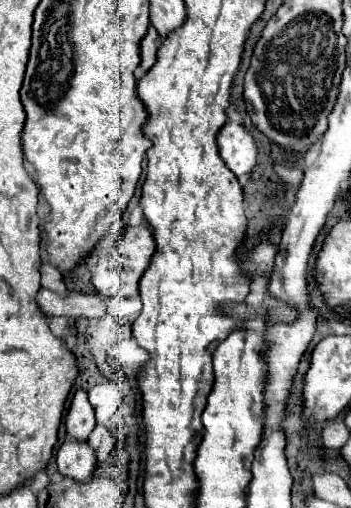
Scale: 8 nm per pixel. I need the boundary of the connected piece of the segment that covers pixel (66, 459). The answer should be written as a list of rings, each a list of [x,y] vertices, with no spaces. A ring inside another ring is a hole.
[[[68,439],[60,445],[56,453],[56,463],[62,475],[84,481],[90,479],[90,473],[96,467],[96,453],[88,441]]]

